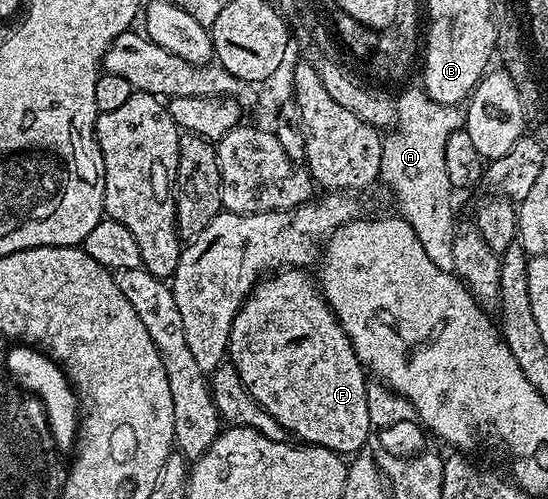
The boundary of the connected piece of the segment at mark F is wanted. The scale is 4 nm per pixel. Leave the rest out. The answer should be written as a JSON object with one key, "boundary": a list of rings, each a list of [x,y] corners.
{"boundary":[[[287,266],[282,270],[276,271],[274,274],[264,275],[259,283],[251,289],[251,292],[247,295],[247,301],[241,306],[241,310],[235,315],[231,323],[231,333],[229,334],[229,342],[227,343],[229,363],[237,370],[237,374],[241,378],[245,390],[249,390],[249,394],[253,399],[266,412],[273,414],[273,418],[277,418],[277,422],[281,422],[283,429],[294,437],[296,441],[304,444],[314,444],[316,448],[328,448],[329,451],[340,454],[348,454],[347,452],[355,454],[366,445],[369,438],[369,402],[367,401],[369,380],[365,375],[363,363],[357,358],[357,354],[345,334],[345,330],[339,325],[335,311],[327,305],[327,297],[323,295],[320,285],[316,281],[314,284],[306,276],[307,274],[306,271]]]}

